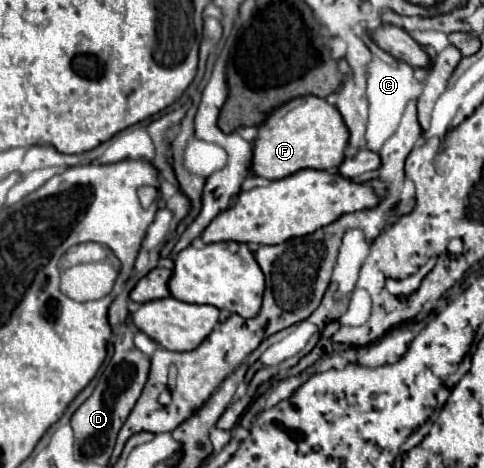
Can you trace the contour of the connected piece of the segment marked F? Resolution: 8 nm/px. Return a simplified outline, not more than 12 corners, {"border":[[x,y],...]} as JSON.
{"border":[[291,99],[259,127],[249,173],[337,171],[349,139],[337,107]]}

